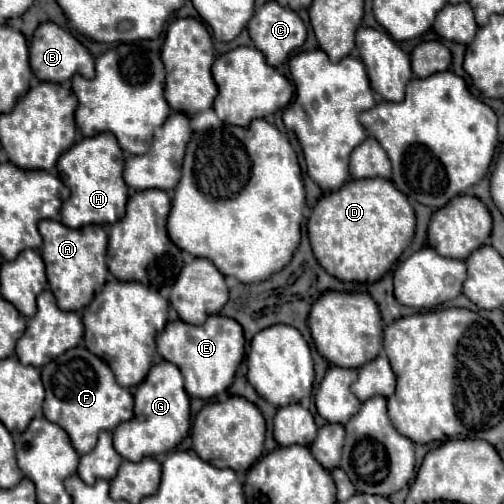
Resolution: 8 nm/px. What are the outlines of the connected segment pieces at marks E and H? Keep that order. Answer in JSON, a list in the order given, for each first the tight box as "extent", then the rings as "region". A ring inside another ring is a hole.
[{"extent":[157,315,245,399],"region":[[[209,315],[203,325],[189,325],[183,321],[167,323],[163,333],[157,337],[159,355],[175,363],[185,379],[185,391],[191,397],[211,399],[227,391],[235,379],[235,371],[243,361],[245,339],[243,329],[235,319],[223,315]]]},{"extent":[57,133,127,229],"region":[[[111,133],[83,139],[65,151],[57,161],[59,179],[71,189],[71,197],[61,207],[61,223],[71,229],[85,225],[107,225],[123,217],[127,203],[127,185],[123,181],[123,151]]]}]

